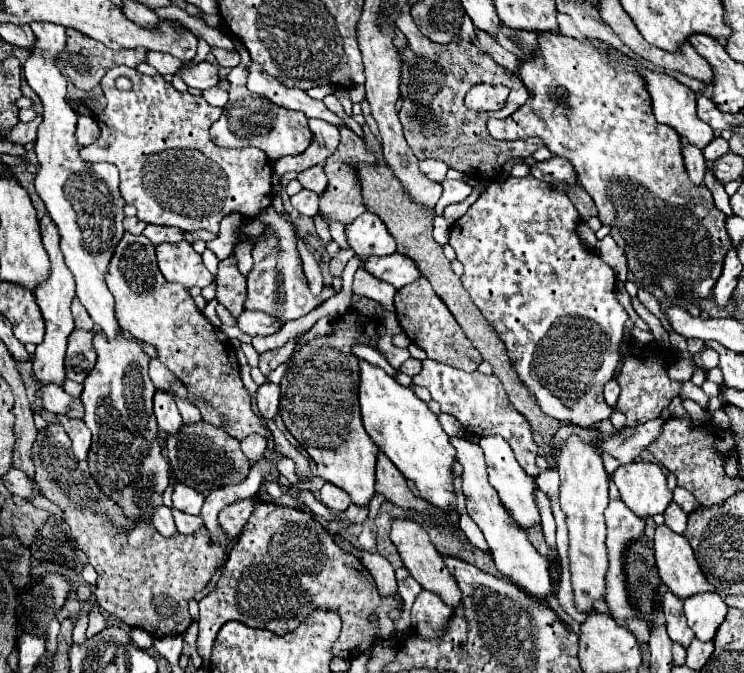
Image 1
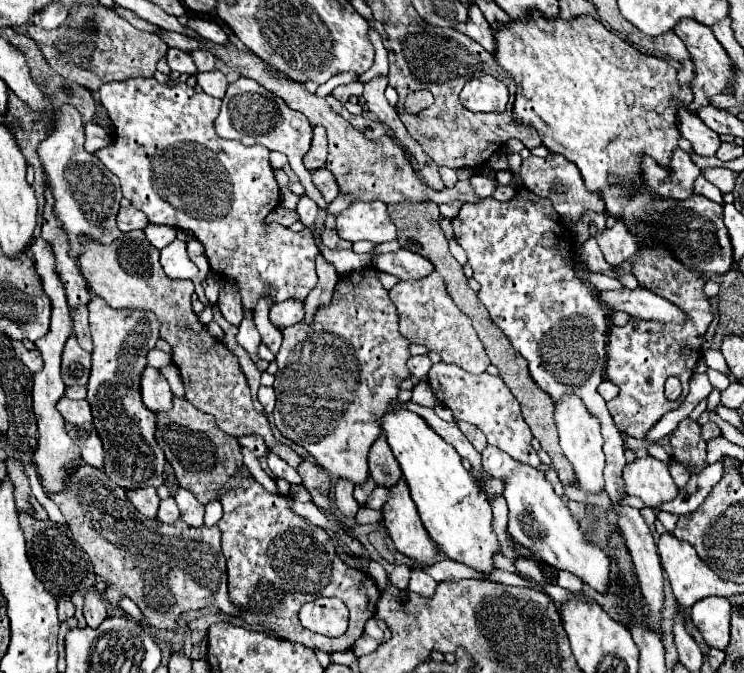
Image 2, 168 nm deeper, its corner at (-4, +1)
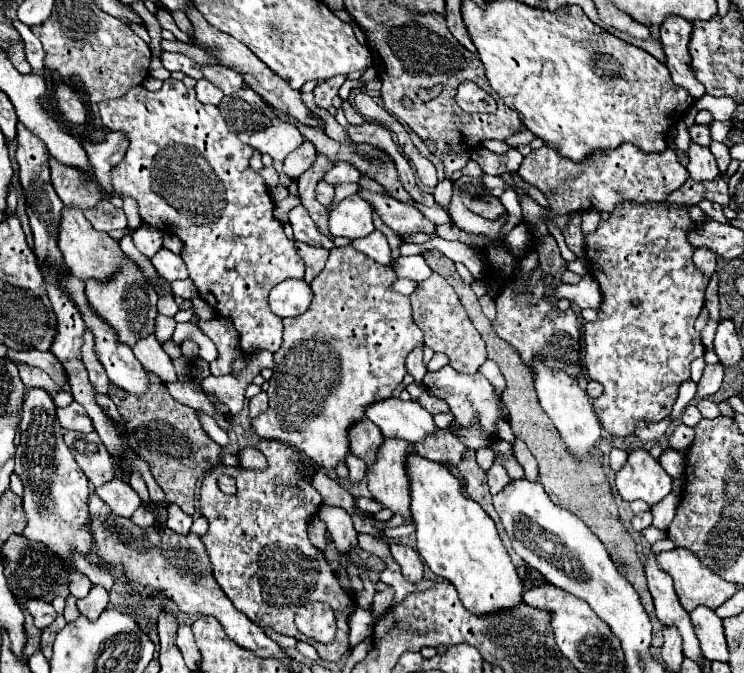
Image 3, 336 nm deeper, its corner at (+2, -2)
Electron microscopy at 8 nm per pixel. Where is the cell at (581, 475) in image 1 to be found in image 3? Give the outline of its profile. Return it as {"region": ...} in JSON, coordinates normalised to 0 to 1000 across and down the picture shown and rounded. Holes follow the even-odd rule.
{"region":[[[724,527],[716,536],[716,566],[724,599],[730,611],[738,617],[738,623],[746,629],[754,652],[762,658],[767,673],[773,673],[776,679],[786,679],[808,646],[808,632],[797,611],[792,587],[778,575],[778,566],[773,560],[765,560],[759,551],[746,551],[735,545]]]}

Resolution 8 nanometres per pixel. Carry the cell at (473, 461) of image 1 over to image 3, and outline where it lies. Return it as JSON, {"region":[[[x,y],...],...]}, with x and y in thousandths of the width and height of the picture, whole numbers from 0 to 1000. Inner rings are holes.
{"region":[[[520,590],[515,596],[499,599],[491,608],[491,620],[499,623],[517,649],[534,646],[536,652],[544,652],[550,658],[560,658],[571,646],[587,640],[582,617],[560,596]]]}

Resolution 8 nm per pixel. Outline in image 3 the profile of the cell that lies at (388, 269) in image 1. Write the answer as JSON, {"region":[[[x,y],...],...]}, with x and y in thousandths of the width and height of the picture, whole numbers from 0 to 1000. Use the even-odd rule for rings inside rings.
{"region":[[[552,379],[552,382],[536,382],[528,394],[534,412],[550,412],[555,418],[571,418],[579,409],[577,394],[566,379]]]}

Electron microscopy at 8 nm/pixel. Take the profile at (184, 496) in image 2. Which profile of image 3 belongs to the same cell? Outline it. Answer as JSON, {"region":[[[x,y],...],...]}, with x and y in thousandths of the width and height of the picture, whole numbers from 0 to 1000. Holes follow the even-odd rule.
{"region":[[[230,750],[224,759],[227,759],[224,783],[227,783],[233,792],[238,792],[238,795],[251,795],[259,771],[257,771],[254,765],[249,765],[249,762],[246,762],[241,753],[235,753],[235,750]]]}

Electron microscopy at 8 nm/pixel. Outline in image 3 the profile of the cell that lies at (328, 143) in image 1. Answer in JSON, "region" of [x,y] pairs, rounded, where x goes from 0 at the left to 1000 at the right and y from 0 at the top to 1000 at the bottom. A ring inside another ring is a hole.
{"region":[[[410,210],[402,221],[391,224],[383,239],[380,239],[380,254],[391,263],[391,266],[399,266],[407,254],[413,254],[413,248],[418,248],[418,236],[423,236],[426,224],[421,218],[418,210]]]}

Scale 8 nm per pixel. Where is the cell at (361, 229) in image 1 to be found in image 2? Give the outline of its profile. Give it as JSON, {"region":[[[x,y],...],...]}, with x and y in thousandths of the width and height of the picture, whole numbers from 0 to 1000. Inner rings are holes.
{"region":[[[474,300],[453,321],[453,348],[461,357],[483,360],[496,357],[501,363],[534,357],[534,339],[520,318],[520,306],[504,300]]]}

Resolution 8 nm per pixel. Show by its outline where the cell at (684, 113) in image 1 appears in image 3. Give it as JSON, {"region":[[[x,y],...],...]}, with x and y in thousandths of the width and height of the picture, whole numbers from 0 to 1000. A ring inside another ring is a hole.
{"region":[[[929,212],[926,218],[926,245],[923,254],[929,260],[931,269],[945,272],[945,269],[956,269],[966,260],[961,233],[956,230],[956,224],[950,224],[950,218],[940,218],[934,212]]]}

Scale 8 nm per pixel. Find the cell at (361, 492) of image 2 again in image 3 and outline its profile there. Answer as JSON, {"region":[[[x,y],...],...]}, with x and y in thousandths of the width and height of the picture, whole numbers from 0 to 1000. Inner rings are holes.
{"region":[[[472,673],[464,676],[464,688],[466,688],[466,694],[469,694],[469,712],[472,712],[474,718],[483,718],[483,715],[491,709],[493,691],[491,691],[485,682],[480,682],[477,676],[472,676]]]}

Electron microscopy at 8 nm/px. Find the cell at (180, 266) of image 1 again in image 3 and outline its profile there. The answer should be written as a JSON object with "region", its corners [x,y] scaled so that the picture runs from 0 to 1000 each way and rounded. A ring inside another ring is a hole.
{"region":[[[216,370],[206,379],[203,385],[206,397],[211,400],[211,406],[224,415],[224,418],[238,418],[238,415],[251,415],[251,394],[246,391],[243,379]]]}

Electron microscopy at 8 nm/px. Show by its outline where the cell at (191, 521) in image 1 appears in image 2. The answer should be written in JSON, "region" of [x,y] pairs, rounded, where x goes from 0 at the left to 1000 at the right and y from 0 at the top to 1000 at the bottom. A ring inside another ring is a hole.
{"region":[[[224,740],[224,743],[216,743],[216,755],[211,761],[211,773],[214,776],[222,776],[222,779],[235,779],[243,773],[243,761],[238,755],[238,746],[235,740]]]}

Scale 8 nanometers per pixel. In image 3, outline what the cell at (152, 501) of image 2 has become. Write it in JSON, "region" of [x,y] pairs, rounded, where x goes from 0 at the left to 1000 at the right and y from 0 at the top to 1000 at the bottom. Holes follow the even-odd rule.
{"region":[[[152,712],[149,718],[128,724],[128,736],[133,736],[133,741],[149,756],[149,762],[160,768],[176,768],[179,759],[190,750],[190,741],[179,730],[179,724],[173,718],[165,718],[163,712]]]}

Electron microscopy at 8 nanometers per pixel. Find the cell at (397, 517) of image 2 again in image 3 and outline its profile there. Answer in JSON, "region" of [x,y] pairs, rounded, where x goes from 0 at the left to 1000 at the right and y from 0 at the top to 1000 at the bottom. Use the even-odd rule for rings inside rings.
{"region":[[[526,649],[517,652],[507,670],[504,688],[493,694],[493,721],[501,738],[528,762],[539,762],[544,774],[552,774],[552,736],[550,736],[550,706],[547,679],[555,673],[555,661]]]}

